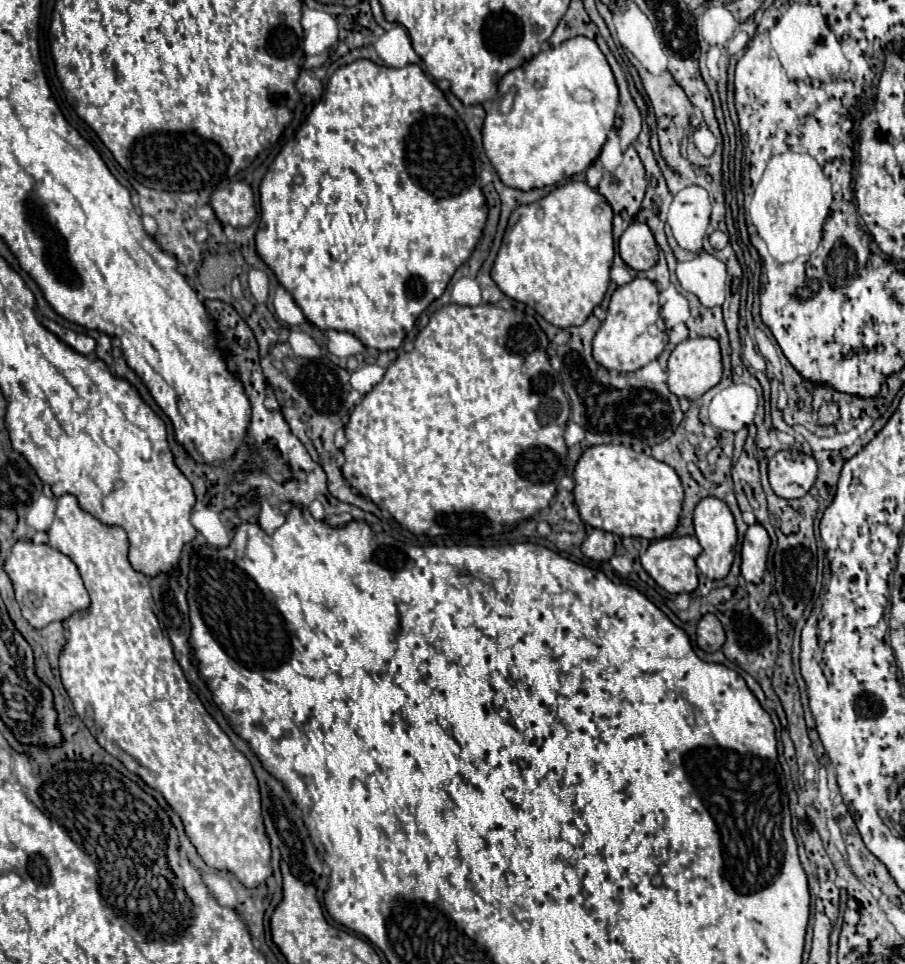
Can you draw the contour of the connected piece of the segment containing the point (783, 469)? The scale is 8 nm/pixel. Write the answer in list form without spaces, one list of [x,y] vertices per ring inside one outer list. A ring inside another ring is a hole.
[[[796,449],[778,451],[768,463],[770,487],[782,499],[804,497],[816,481],[816,461]]]

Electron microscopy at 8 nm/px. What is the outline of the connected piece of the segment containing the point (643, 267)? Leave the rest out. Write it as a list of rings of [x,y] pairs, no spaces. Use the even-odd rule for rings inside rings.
[[[632,223],[620,237],[620,257],[634,271],[648,271],[656,263],[658,245],[646,223]]]

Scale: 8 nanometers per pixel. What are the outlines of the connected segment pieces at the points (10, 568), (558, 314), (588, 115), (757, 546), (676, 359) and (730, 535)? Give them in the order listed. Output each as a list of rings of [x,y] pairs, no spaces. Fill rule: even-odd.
[[[18,541],[4,563],[4,571],[12,579],[16,601],[20,603],[24,619],[32,627],[44,627],[52,621],[64,621],[74,611],[90,605],[88,591],[80,579],[78,567],[50,545],[36,545],[32,541]]]
[[[586,181],[556,187],[536,203],[520,205],[508,219],[500,251],[492,267],[498,289],[532,309],[554,327],[584,323],[604,299],[614,258],[612,207]]]
[[[574,37],[564,41],[560,47],[540,51],[528,65],[518,67],[500,79],[498,97],[492,101],[482,127],[484,151],[504,185],[520,191],[542,189],[546,185],[560,183],[594,163],[602,145],[606,143],[608,131],[614,127],[616,107],[618,87],[606,57],[592,39]],[[510,91],[514,91],[512,107],[504,113],[502,103]]]
[[[760,523],[748,527],[742,543],[742,575],[750,583],[760,583],[766,567],[770,537]]]
[[[696,337],[682,341],[668,359],[668,389],[676,397],[686,397],[690,401],[700,399],[708,389],[718,385],[722,379],[722,359],[720,359],[720,347],[716,339],[710,337]]]
[[[702,499],[696,509],[694,509],[694,529],[696,529],[696,537],[702,545],[702,553],[696,559],[698,569],[708,577],[708,579],[724,579],[730,571],[730,565],[734,561],[734,547],[736,547],[736,523],[734,517],[728,509],[728,505],[720,499]]]

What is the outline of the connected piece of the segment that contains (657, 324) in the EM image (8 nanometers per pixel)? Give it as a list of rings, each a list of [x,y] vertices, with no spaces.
[[[636,277],[630,283],[618,287],[610,299],[606,321],[600,325],[594,337],[594,359],[608,371],[632,373],[654,361],[666,347],[668,333],[664,319],[660,317],[658,289],[652,281]]]

